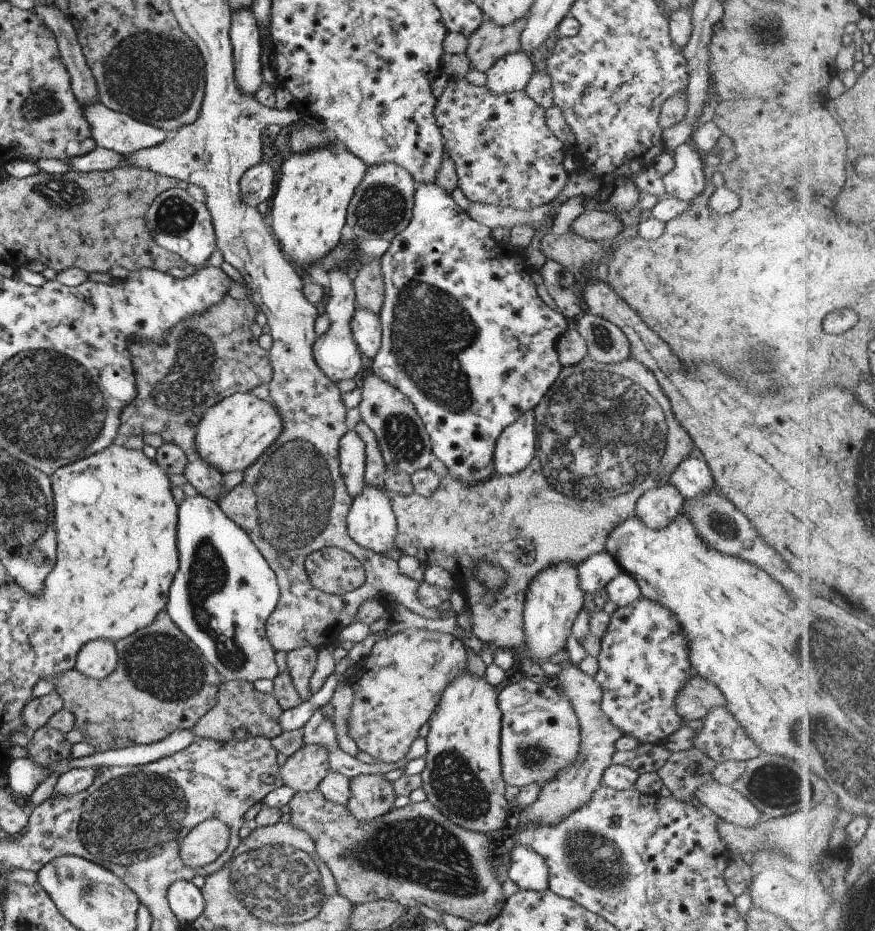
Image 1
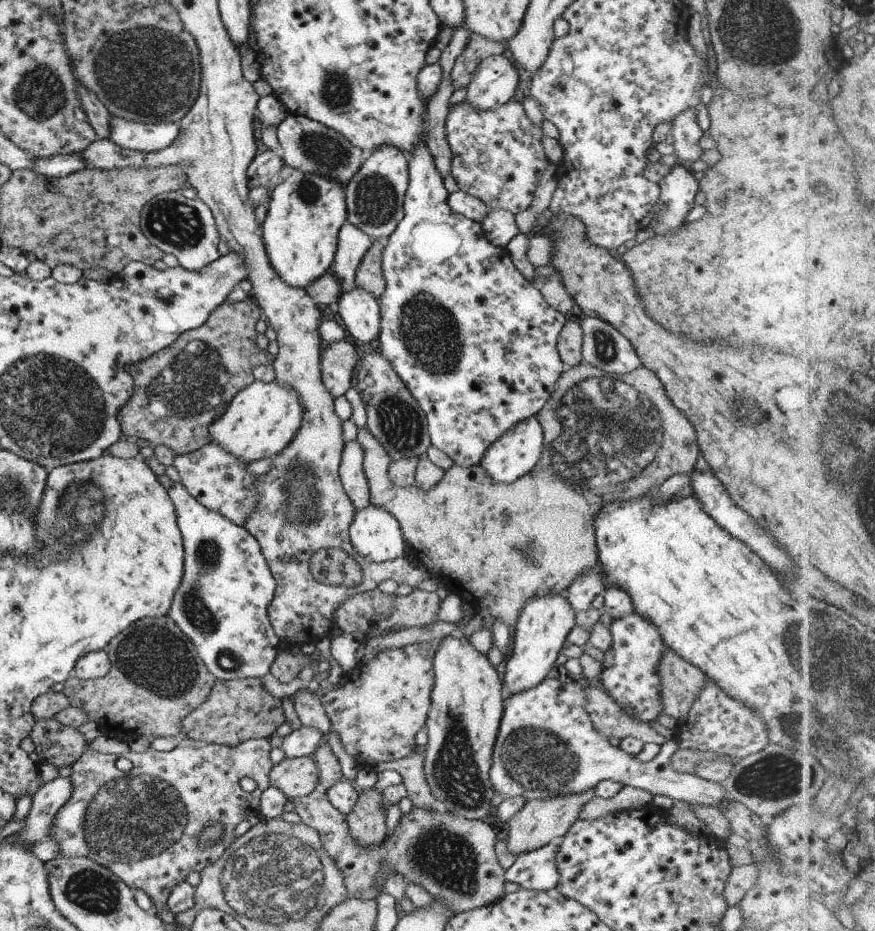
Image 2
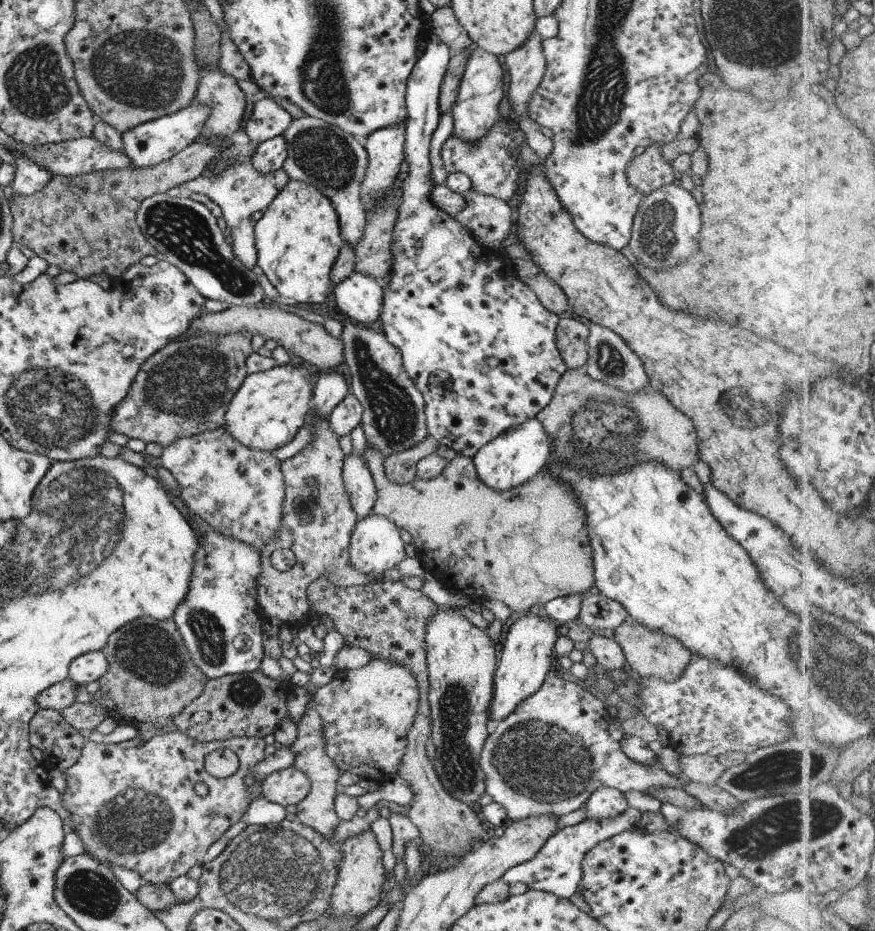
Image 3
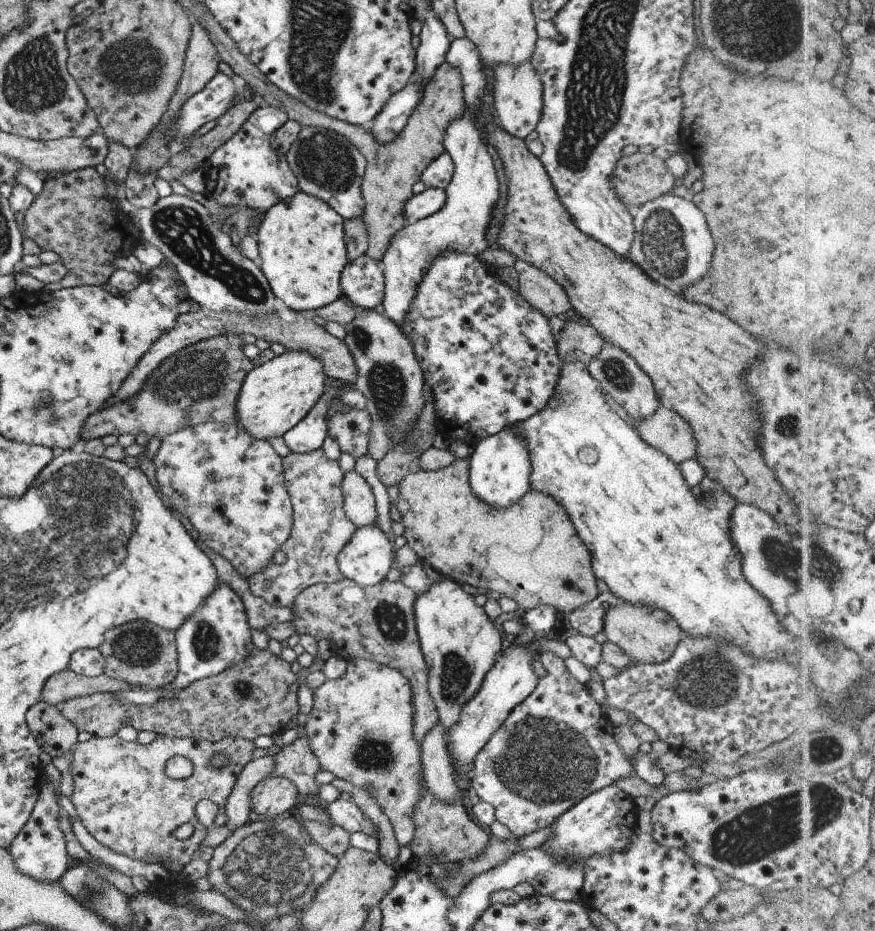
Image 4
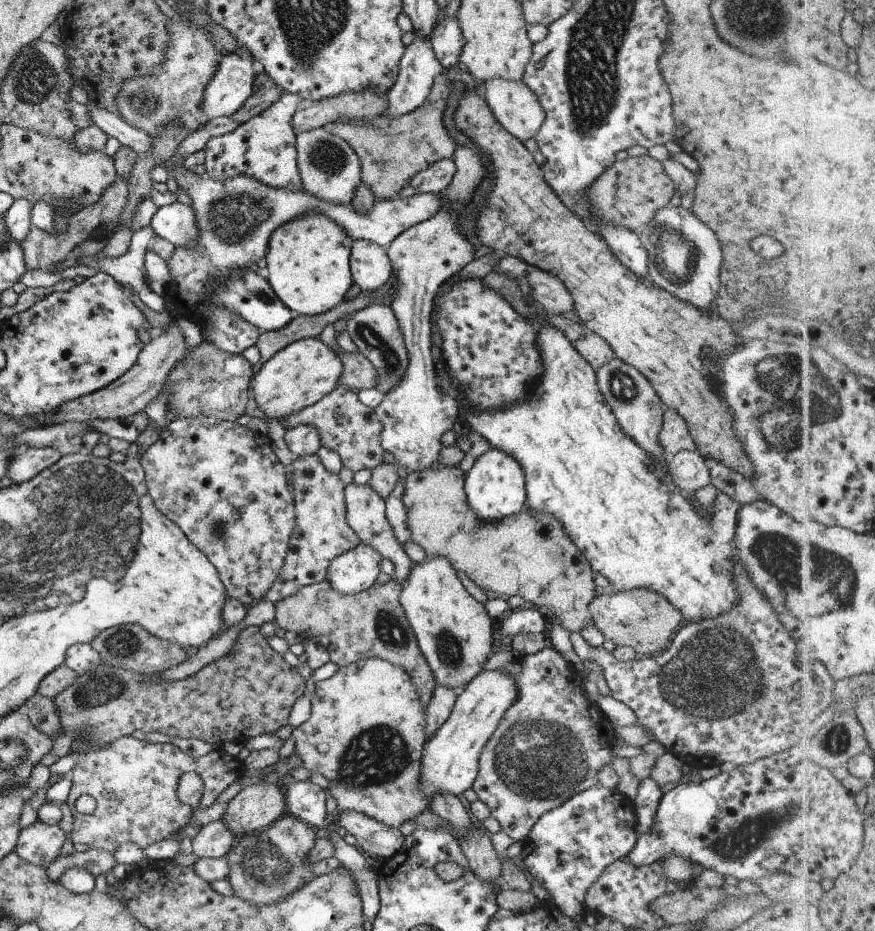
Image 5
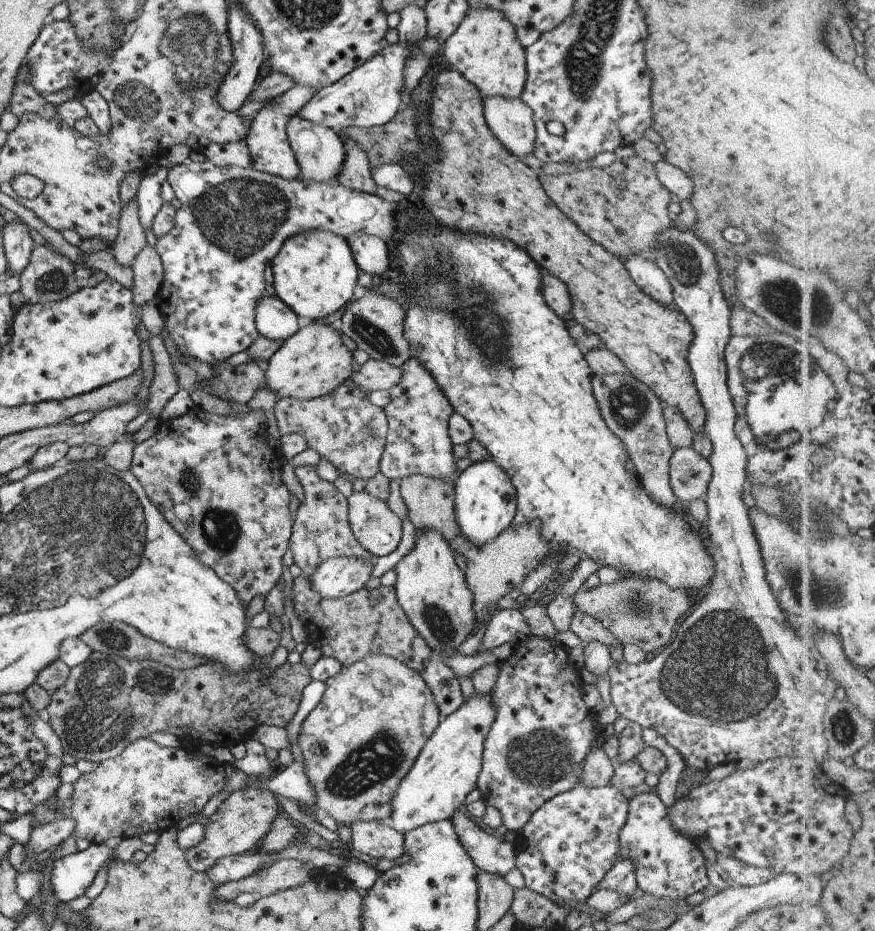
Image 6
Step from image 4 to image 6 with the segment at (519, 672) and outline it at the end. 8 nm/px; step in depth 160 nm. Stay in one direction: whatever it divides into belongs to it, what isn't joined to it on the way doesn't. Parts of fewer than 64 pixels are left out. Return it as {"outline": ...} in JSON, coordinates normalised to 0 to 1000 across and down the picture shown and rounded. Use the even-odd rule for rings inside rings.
{"outline":[[[541,745],[537,750],[528,753],[526,759],[503,772],[483,803],[479,807],[472,823],[457,838],[456,844],[448,857],[448,871],[443,876],[443,884],[454,894],[462,894],[480,888],[486,884],[513,880],[520,869],[528,869],[527,861],[538,849],[544,846],[545,832],[550,825],[551,799],[554,789],[565,772],[566,757],[561,747]]]}

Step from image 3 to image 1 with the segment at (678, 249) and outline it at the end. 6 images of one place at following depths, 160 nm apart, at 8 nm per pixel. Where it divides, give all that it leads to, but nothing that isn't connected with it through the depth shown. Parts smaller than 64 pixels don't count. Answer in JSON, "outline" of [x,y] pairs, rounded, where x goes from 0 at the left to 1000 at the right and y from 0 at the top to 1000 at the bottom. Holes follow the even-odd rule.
{"outline":[[[787,151],[773,157],[766,164],[770,178],[755,190],[759,203],[762,211],[787,216],[803,204],[805,166]]]}

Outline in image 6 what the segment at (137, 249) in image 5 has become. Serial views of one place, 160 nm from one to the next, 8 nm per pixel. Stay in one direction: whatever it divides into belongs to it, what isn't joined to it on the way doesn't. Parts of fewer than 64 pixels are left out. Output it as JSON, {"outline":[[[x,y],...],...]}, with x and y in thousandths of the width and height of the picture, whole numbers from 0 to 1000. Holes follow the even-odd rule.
{"outline":[[[183,179],[177,188],[163,191],[158,198],[154,215],[158,219],[158,235],[163,247],[174,244],[175,233],[186,219],[183,200],[190,193],[191,179]]]}

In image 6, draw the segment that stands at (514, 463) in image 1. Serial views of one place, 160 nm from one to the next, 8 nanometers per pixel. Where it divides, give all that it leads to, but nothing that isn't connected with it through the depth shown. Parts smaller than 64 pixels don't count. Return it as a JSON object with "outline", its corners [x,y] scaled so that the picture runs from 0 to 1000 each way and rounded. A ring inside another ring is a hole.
{"outline":[[[563,493],[542,496],[519,515],[519,557],[538,584],[549,585],[577,569],[589,554],[590,528],[578,507]]]}

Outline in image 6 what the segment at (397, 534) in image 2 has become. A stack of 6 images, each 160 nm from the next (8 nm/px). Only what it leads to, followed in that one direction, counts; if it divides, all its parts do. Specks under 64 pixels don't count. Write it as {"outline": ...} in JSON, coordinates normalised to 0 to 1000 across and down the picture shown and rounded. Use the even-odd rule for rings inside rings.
{"outline":[[[376,598],[351,620],[365,641],[382,643],[415,633],[426,606],[410,598]]]}

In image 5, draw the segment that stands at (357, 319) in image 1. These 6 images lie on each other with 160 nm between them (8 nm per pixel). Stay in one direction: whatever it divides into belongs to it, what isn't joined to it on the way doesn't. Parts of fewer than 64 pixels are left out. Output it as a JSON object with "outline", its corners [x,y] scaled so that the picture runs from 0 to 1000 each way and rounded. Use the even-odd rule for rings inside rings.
{"outline":[[[415,257],[405,259],[398,280],[402,305],[415,314],[433,311],[447,296],[447,282],[439,266],[431,261]]]}

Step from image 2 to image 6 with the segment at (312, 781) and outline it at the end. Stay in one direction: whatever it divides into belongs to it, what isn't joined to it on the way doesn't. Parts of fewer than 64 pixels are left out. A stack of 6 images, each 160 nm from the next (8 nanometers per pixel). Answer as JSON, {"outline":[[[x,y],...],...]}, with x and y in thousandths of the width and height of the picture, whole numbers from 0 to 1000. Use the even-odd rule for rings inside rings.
{"outline":[[[285,845],[266,850],[248,866],[246,872],[235,879],[232,886],[233,901],[222,910],[209,913],[214,928],[221,934],[232,938],[245,924],[293,911],[317,876],[317,866],[312,852],[305,847]]]}

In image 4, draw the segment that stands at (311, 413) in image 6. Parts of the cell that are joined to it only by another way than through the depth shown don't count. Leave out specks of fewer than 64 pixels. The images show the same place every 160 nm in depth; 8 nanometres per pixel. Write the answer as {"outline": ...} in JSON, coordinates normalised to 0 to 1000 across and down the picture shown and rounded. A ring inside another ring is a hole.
{"outline":[[[385,427],[374,435],[374,467],[382,470],[389,485],[397,485],[403,492],[410,492],[421,485],[422,446],[417,439],[406,440],[394,437]]]}

